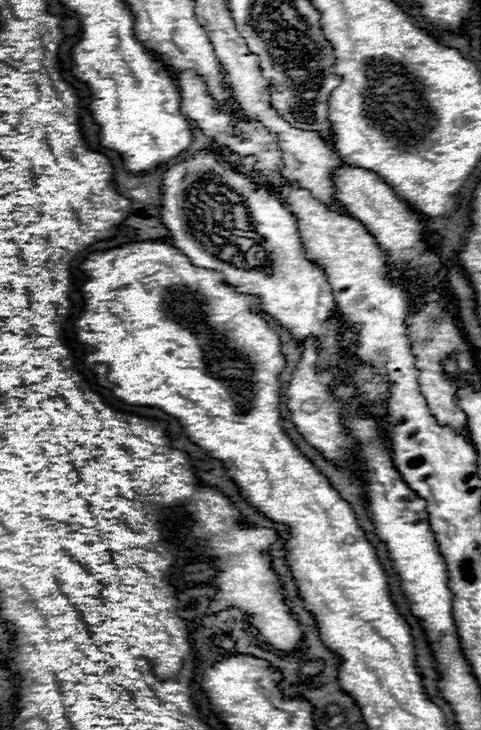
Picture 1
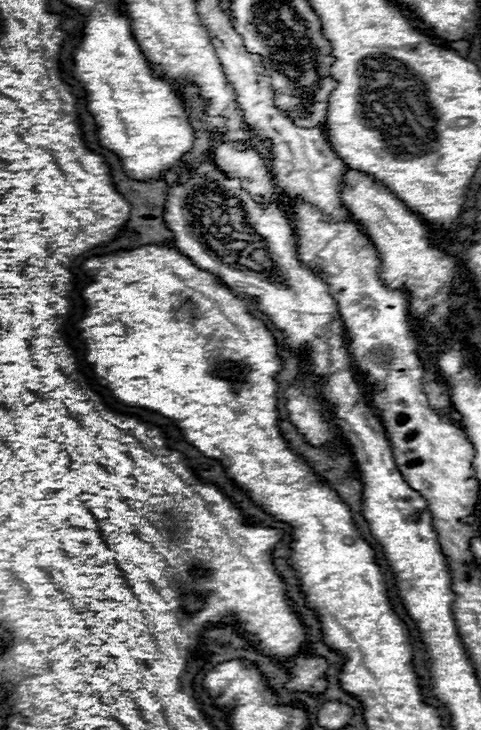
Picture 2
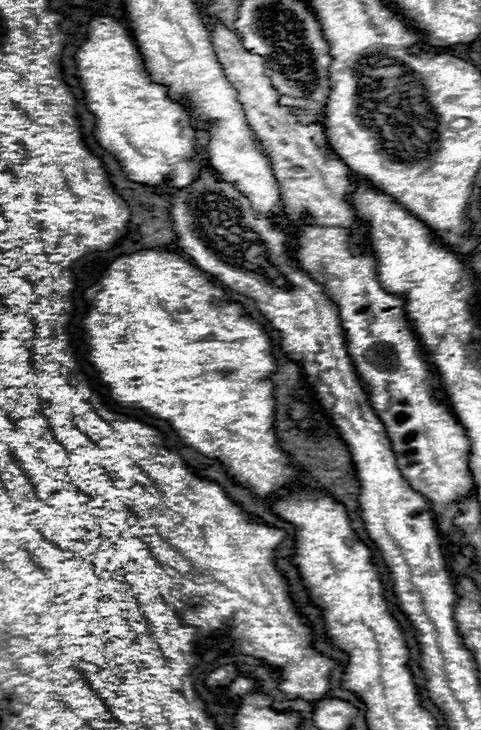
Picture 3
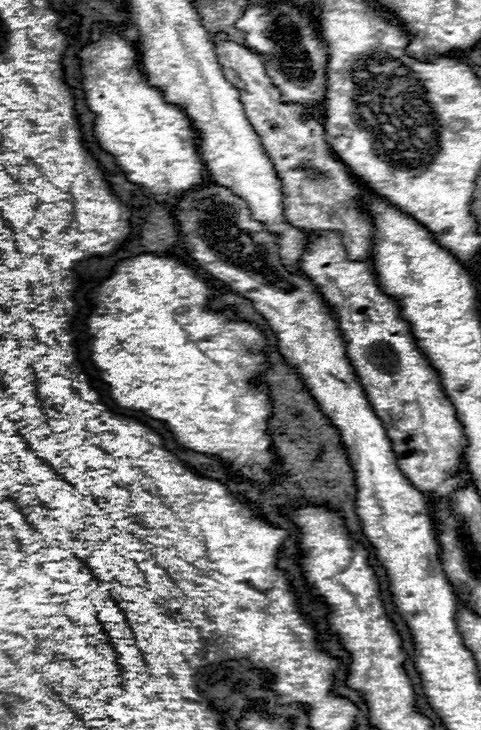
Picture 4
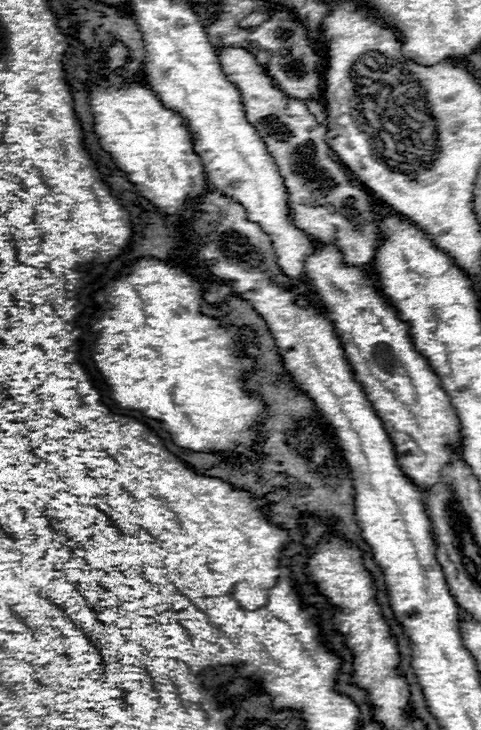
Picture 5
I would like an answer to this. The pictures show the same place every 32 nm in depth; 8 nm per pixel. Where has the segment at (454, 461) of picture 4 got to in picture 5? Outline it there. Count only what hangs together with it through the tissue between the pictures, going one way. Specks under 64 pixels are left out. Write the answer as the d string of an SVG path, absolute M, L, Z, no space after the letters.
M314 244L314 254L308 256L304 270L328 310L328 318L336 324L336 334L340 334L356 380L364 386L368 400L388 430L400 468L418 488L434 486L440 480L440 468L450 460L446 446L462 444L460 422L426 358L414 350L408 324L398 320L388 298L372 288L360 268L342 264L342 254L336 246L322 248Z

